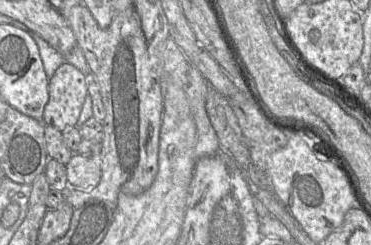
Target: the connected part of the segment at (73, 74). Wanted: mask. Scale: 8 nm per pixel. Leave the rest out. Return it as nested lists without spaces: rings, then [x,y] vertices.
[[[65,60],[49,79],[48,93],[43,124],[53,126],[61,132],[77,126],[88,95],[86,75]]]

